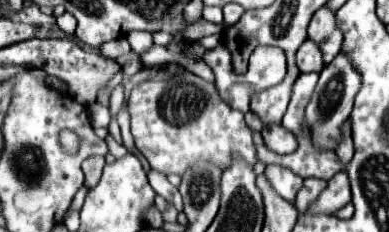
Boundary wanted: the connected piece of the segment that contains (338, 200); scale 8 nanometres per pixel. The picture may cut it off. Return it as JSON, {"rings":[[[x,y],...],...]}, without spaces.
{"rings":[[[339,171],[323,191],[323,195],[309,207],[307,213],[317,215],[317,213],[329,213],[333,215],[337,209],[347,205],[351,201],[351,187],[349,187],[349,177],[345,171]]]}

